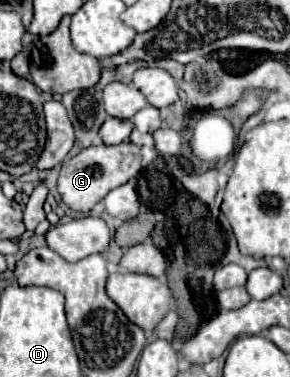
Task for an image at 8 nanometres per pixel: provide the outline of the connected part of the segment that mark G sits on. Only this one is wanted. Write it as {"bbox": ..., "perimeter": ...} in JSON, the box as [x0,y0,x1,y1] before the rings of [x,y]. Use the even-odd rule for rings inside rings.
{"bbox":[58,141,142,213],"perimeter":[[[124,141],[118,145],[98,145],[98,147],[88,147],[82,149],[78,155],[70,157],[66,163],[62,163],[60,177],[58,177],[58,193],[62,201],[72,209],[72,211],[82,211],[90,213],[90,209],[106,197],[108,191],[124,185],[132,177],[138,175],[142,157],[140,157],[140,147]]]}

